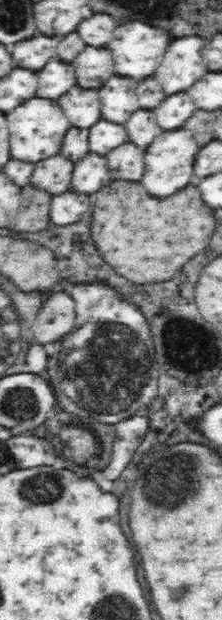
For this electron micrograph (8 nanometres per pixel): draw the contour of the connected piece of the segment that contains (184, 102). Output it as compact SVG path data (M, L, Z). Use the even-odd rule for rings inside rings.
M181 92L181 94L167 96L153 112L157 116L157 124L163 130L175 130L185 126L185 120L195 112L195 106L191 104L189 96Z

